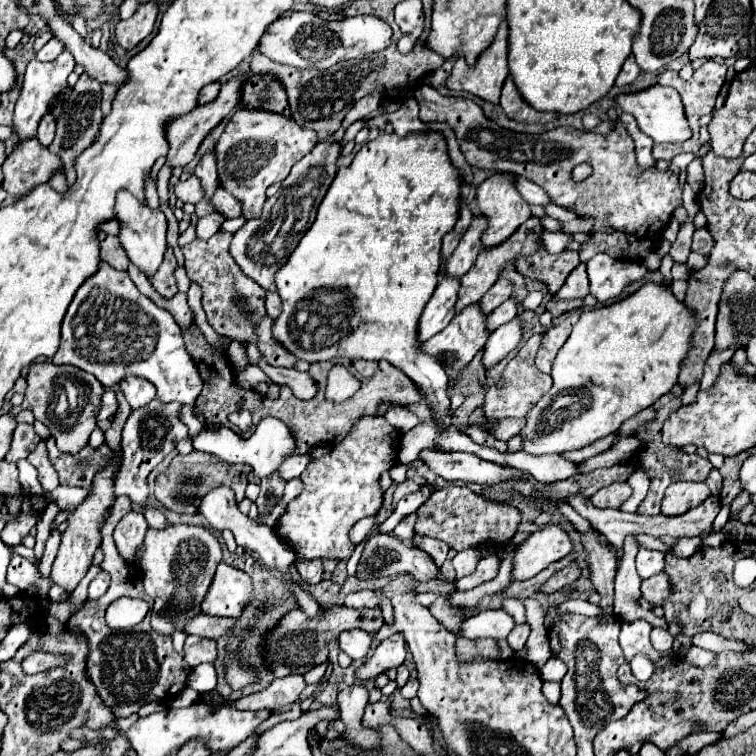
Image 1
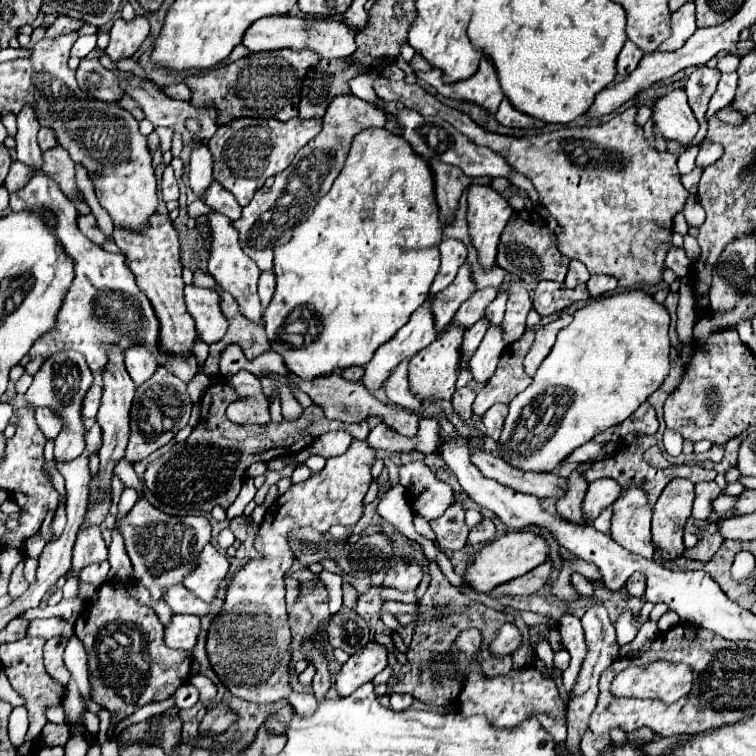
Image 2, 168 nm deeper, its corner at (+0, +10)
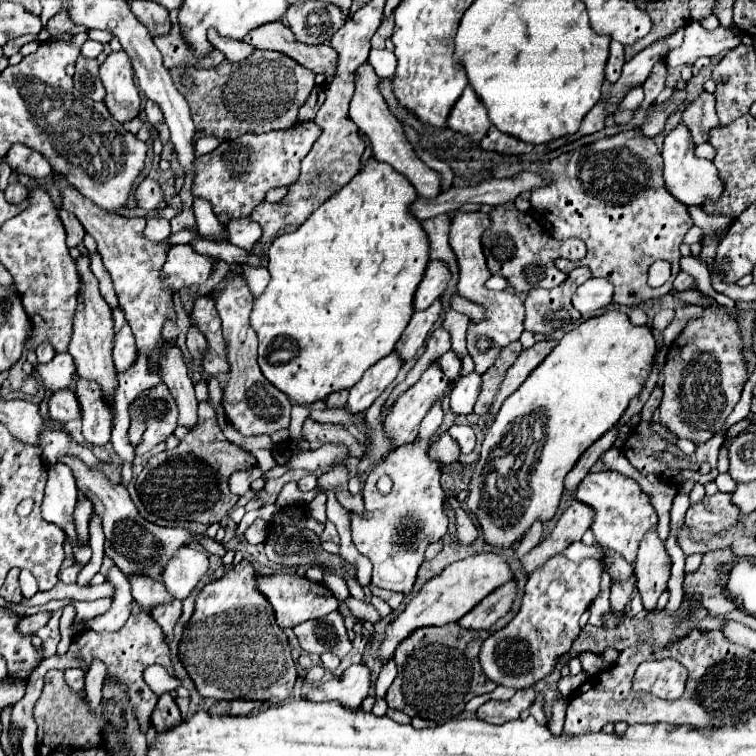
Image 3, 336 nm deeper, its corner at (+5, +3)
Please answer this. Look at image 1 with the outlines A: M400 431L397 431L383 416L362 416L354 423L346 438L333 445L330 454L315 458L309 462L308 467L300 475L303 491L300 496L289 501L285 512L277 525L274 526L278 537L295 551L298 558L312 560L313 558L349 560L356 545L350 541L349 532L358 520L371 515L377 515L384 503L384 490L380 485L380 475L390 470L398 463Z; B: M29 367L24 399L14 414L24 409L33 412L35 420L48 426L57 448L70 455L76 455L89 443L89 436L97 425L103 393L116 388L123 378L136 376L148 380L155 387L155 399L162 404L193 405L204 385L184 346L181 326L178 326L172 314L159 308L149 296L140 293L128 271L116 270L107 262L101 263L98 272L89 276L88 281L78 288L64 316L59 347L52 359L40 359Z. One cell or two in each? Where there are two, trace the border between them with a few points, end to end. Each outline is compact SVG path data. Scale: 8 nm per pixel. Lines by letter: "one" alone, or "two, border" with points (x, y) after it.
A: one
B: two, border (49, 360), (57, 364), (71, 364), (80, 367), (91, 373), (106, 389)

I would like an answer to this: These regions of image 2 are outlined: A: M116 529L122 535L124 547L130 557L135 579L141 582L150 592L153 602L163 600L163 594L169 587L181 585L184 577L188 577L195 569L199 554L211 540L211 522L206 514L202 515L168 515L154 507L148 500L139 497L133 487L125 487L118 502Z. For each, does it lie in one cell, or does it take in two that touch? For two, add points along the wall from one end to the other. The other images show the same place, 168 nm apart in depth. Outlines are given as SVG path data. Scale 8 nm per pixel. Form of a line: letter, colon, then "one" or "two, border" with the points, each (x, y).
A: two, border (139, 497), (129, 510), (117, 522)

